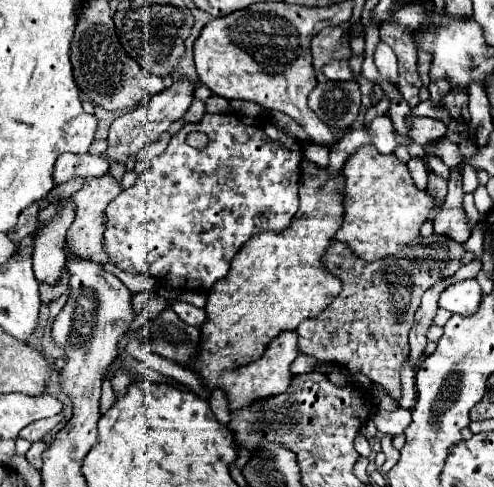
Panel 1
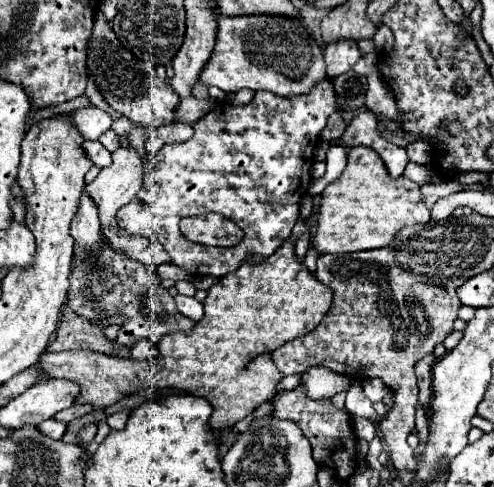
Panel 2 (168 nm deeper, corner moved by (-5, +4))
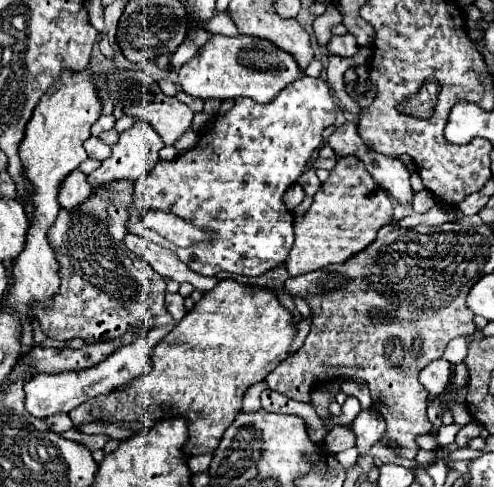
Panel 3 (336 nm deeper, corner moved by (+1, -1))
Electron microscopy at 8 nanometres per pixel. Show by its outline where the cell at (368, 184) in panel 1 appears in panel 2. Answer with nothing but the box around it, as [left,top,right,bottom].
[310,147,430,255]

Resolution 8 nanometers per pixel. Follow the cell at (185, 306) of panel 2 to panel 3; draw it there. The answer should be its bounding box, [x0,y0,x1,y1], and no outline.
[166,294,186,322]

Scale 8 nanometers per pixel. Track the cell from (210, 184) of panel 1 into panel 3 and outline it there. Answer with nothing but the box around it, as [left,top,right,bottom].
[128,76,334,276]

